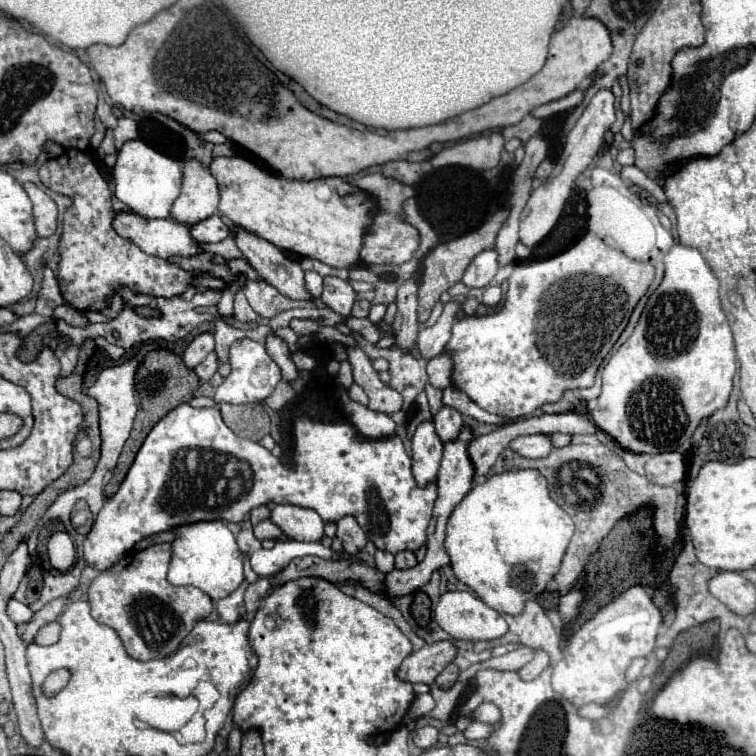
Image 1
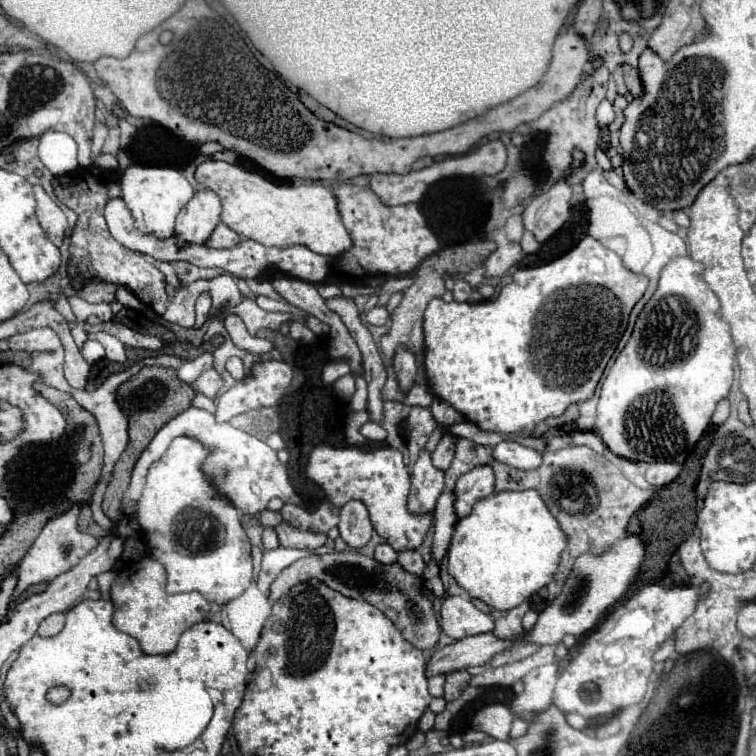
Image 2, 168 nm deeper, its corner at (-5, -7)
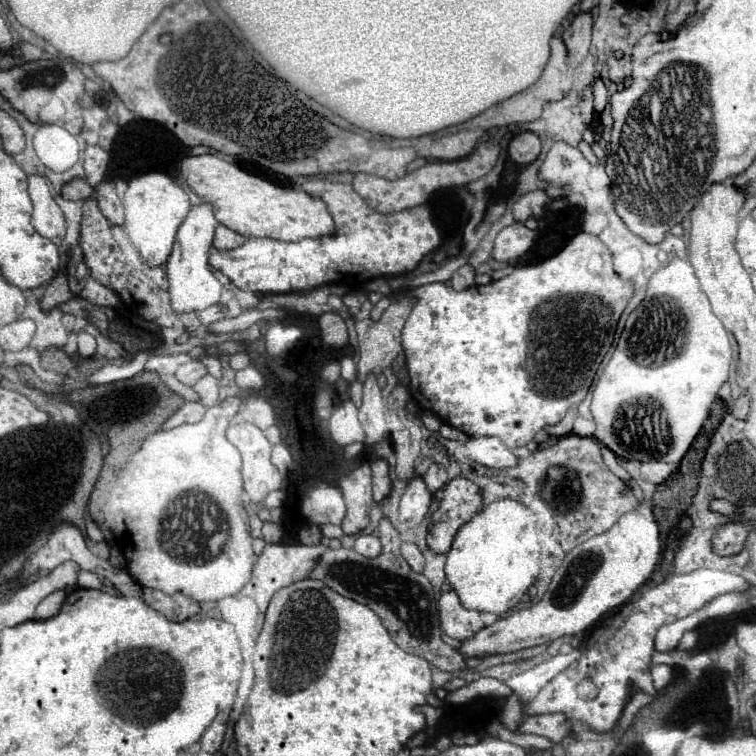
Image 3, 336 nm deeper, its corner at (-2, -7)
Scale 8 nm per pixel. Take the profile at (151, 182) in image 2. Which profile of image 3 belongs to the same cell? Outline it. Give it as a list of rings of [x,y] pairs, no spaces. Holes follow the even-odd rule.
[[[147,172],[129,180],[129,188],[123,198],[123,208],[125,208],[123,230],[139,250],[143,262],[149,266],[163,266],[171,254],[177,226],[191,208],[187,192],[167,174]]]

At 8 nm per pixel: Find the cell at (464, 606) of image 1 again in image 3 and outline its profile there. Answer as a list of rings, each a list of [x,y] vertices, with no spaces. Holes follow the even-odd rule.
[[[453,590],[445,592],[439,600],[439,620],[441,620],[441,630],[455,640],[467,640],[481,628],[485,628],[481,614],[477,610],[463,608],[457,592]]]

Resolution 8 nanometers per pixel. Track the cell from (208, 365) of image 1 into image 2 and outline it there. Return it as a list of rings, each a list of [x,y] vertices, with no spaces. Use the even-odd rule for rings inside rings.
[[[212,368],[212,370],[206,370],[192,386],[194,386],[196,392],[200,392],[200,394],[204,394],[204,396],[208,396],[208,398],[216,398],[216,394],[218,394],[218,390],[220,390],[220,386],[222,386],[222,378],[220,378],[220,374]]]

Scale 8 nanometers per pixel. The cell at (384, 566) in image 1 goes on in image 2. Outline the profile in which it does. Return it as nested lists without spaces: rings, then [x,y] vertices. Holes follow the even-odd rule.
[[[382,542],[382,544],[378,544],[376,550],[374,550],[374,558],[376,558],[378,562],[382,562],[382,564],[394,564],[394,562],[396,562],[396,550],[394,550],[390,544]]]

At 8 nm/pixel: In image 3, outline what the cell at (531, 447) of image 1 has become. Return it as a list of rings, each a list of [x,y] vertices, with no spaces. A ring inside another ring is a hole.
[[[471,438],[463,448],[465,456],[487,468],[513,468],[519,462],[499,438]]]

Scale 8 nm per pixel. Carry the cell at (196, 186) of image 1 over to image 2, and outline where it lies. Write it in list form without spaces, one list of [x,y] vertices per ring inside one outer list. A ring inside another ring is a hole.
[[[212,190],[196,192],[194,198],[180,210],[176,218],[178,246],[206,244],[206,240],[220,222],[220,212],[220,198]]]

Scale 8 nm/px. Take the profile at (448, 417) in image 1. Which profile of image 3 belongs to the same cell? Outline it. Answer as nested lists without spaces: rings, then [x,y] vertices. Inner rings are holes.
[[[431,464],[429,466],[429,472],[425,474],[425,484],[427,484],[427,488],[431,490],[431,492],[437,492],[439,488],[443,488],[445,484],[447,484],[447,472],[445,472],[445,468],[441,468],[439,464]]]

